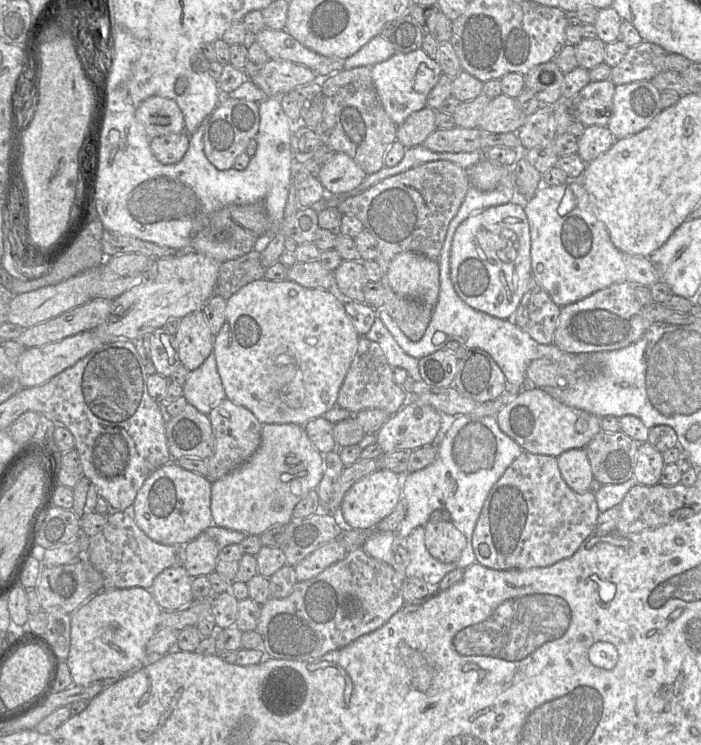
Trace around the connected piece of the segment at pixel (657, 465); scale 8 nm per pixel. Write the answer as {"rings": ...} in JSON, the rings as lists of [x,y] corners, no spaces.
{"rings":[[[648,441],[638,445],[633,477],[638,484],[652,486],[660,483],[665,466],[662,453]]]}

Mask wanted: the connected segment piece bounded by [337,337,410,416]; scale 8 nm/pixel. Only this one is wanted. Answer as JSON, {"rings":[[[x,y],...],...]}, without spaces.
{"rings":[[[360,337],[357,352],[339,390],[337,405],[356,414],[366,409],[380,409],[389,416],[397,413],[410,399],[402,386],[394,381],[394,368],[385,357],[379,343]]]}

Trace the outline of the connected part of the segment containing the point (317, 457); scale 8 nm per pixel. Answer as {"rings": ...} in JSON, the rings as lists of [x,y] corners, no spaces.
{"rings":[[[263,424],[261,443],[242,465],[212,483],[213,524],[260,536],[273,525],[287,525],[296,504],[319,485],[324,470],[324,455],[309,440],[303,426]]]}

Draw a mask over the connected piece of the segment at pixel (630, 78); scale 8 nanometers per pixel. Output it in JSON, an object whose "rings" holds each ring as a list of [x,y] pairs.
{"rings":[[[642,41],[629,47],[623,59],[612,68],[609,79],[616,86],[640,80],[650,81],[665,71],[666,55],[661,46]]]}

